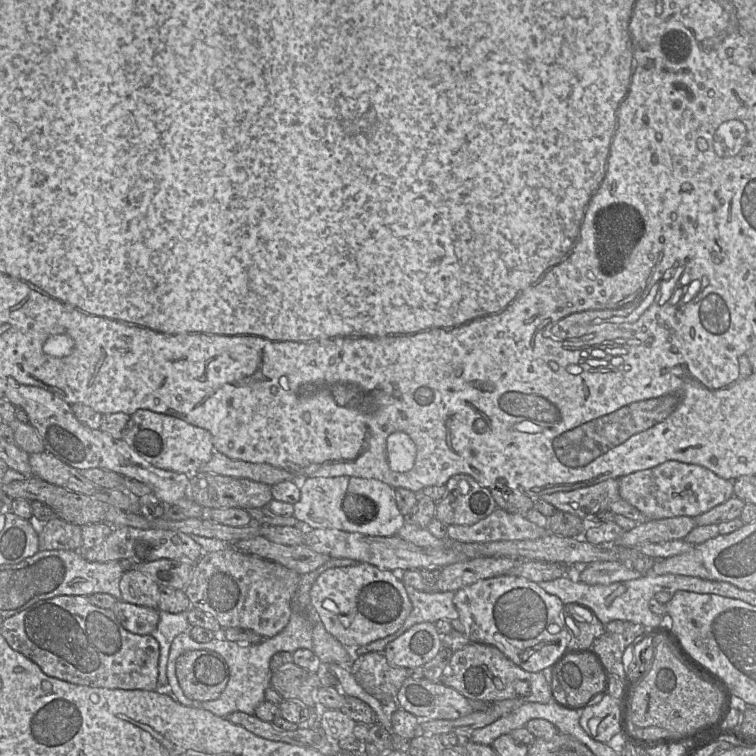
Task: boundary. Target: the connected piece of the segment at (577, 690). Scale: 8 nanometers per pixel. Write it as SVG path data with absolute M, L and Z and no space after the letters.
M575 654L565 658L556 665L559 683L564 689L567 703L577 707L584 707L597 695L601 694L606 686L607 676L598 658L591 654Z

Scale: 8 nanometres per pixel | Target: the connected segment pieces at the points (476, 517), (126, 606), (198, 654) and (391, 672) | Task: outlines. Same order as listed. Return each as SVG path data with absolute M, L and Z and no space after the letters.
M457 474L446 483L447 492L436 504L435 518L446 525L473 525L489 516L498 506L490 489L482 487L467 474Z
M120 600L113 605L111 610L123 627L133 634L152 634L159 622L159 610L155 608L138 606Z
M189 650L176 661L176 675L186 697L197 701L217 699L229 681L224 658L211 650Z
M382 652L355 655L349 671L368 694L389 707L396 704L396 695L408 677L407 668L390 665Z

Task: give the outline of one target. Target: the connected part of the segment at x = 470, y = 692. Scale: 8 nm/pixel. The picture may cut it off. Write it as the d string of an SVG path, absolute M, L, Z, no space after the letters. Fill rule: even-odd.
M470 642L455 651L443 671L440 682L455 689L470 701L521 699L524 702L551 702L552 687L541 671L528 672L507 658L497 647L483 643ZM519 680L528 681L530 685L529 694L526 696L520 696L514 689L515 683Z

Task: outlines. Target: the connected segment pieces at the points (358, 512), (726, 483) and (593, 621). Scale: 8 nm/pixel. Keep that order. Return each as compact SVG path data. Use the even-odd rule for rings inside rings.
M350 477L347 492L342 502L342 510L352 524L334 527L346 532L357 532L369 536L390 537L397 535L407 517L398 509L394 488L376 479Z
M667 461L619 478L620 498L650 520L677 516L697 517L726 502L734 495L733 480L724 479L700 465Z
M577 603L565 604L562 618L570 632L567 647L585 649L592 647L595 639L605 631L605 625L586 607ZM573 610L574 617L571 617Z

